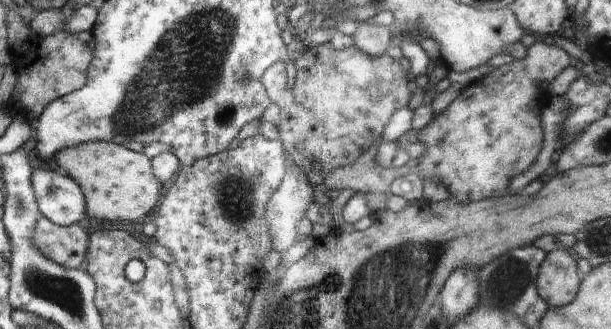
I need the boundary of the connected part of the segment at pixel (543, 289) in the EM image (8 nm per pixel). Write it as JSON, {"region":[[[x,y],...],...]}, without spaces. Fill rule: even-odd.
{"region":[[[567,248],[547,253],[539,267],[536,287],[549,307],[565,307],[578,293],[582,275]]]}

